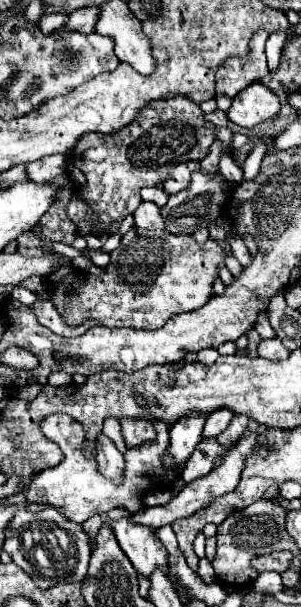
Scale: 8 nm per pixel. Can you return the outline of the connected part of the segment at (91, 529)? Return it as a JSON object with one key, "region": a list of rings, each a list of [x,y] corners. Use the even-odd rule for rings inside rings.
{"region":[[[94,515],[93,517],[89,518],[85,523],[83,523],[83,529],[89,535],[91,539],[91,548],[92,550],[95,548],[95,539],[97,536],[97,532],[99,531],[100,527],[104,523],[104,517],[100,515]]]}

